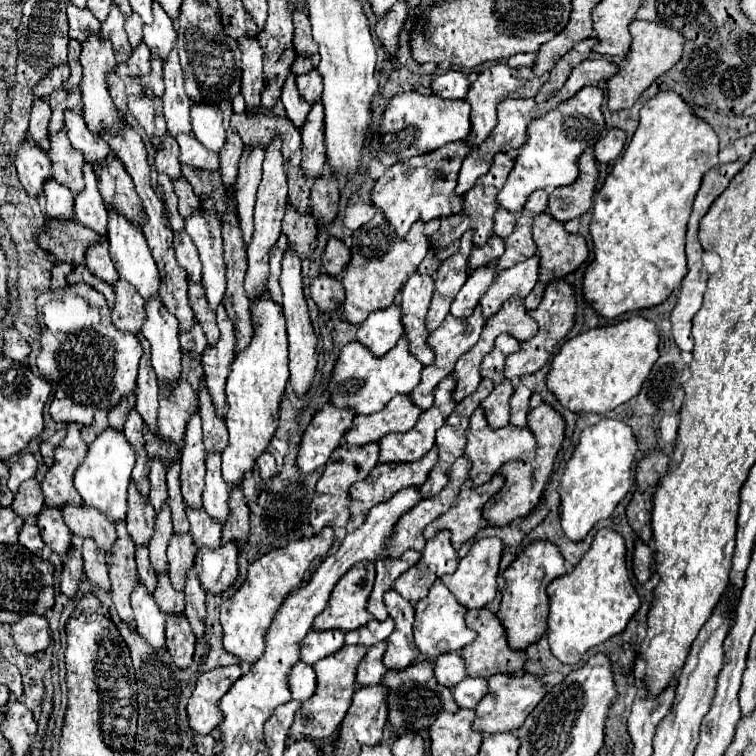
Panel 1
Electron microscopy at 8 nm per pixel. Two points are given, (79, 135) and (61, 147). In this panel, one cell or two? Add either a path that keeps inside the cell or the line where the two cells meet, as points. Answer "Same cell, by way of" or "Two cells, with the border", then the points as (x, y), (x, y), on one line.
Two cells, with the border (64, 130), (67, 133), (68, 139), (71, 141), (72, 147), (75, 148), (76, 151), (79, 151), (80, 155), (84, 156), (86, 163)

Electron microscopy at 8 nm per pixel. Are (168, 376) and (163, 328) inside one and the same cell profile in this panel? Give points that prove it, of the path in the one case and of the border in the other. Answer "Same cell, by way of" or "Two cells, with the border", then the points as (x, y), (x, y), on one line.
Same cell, by way of (166, 352)

